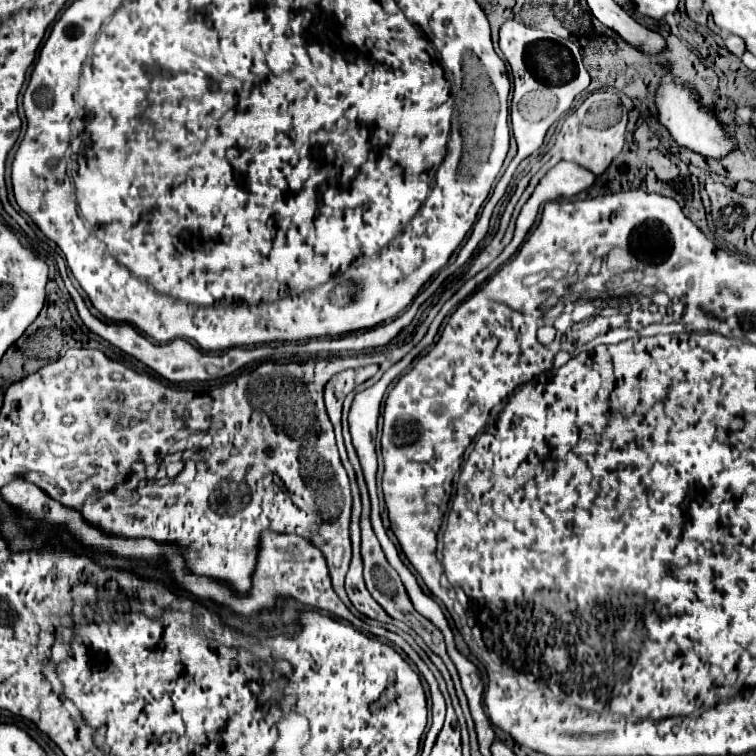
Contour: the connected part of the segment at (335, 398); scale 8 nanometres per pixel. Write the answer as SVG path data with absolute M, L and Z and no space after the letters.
M367 365L367 367L359 367L359 369L345 369L337 375L333 375L329 379L329 383L325 385L325 405L327 405L327 413L331 417L331 423L335 425L335 435L341 439L341 405L343 399L349 391L353 391L359 383L365 383L367 379L371 379L377 373L377 365Z

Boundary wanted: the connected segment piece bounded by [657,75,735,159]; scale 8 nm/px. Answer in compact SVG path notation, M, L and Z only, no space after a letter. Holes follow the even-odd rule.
M665 75L663 83L657 89L657 109L659 109L659 121L669 129L669 133L681 147L689 147L701 153L703 157L713 157L713 159L725 157L735 149L735 139L727 139L715 111L697 103L697 97L691 93L691 89L677 85L671 75ZM675 117L683 117L683 119L675 119Z

